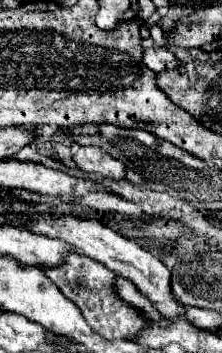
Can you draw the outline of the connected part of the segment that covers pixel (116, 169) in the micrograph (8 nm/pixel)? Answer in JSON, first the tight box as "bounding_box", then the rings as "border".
{"bounding_box":[73,147,127,181],"border":[[[77,147],[73,151],[73,161],[85,173],[95,173],[113,181],[127,181],[127,167],[99,147]]]}

